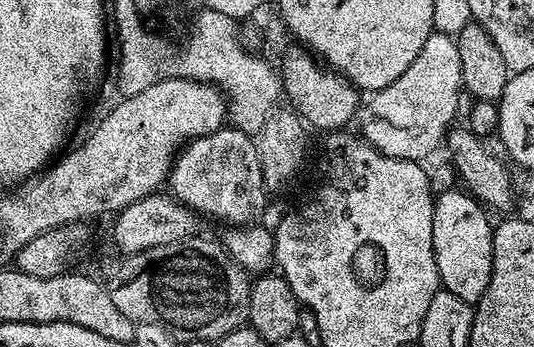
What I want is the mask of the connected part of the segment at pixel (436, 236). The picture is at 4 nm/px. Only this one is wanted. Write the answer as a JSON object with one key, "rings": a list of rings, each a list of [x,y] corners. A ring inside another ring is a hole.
{"rings":[[[459,188],[438,195],[433,208],[433,252],[442,289],[472,304],[489,288],[493,268],[493,222],[486,213],[476,198]]]}

